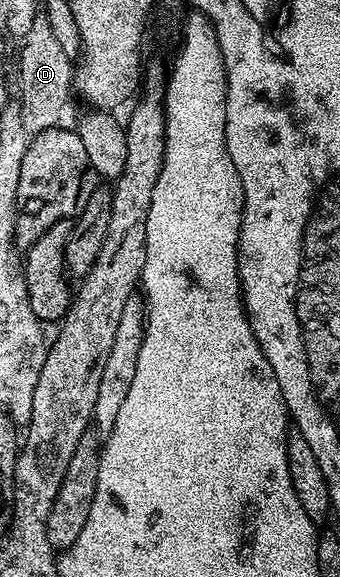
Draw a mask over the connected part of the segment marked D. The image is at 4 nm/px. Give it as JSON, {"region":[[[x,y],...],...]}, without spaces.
{"region":[[[38,19],[30,27],[20,45],[20,114],[25,131],[35,135],[47,129],[57,128],[64,117],[64,108],[68,105],[68,96],[74,93],[74,61],[68,58],[62,42],[56,33]]]}

